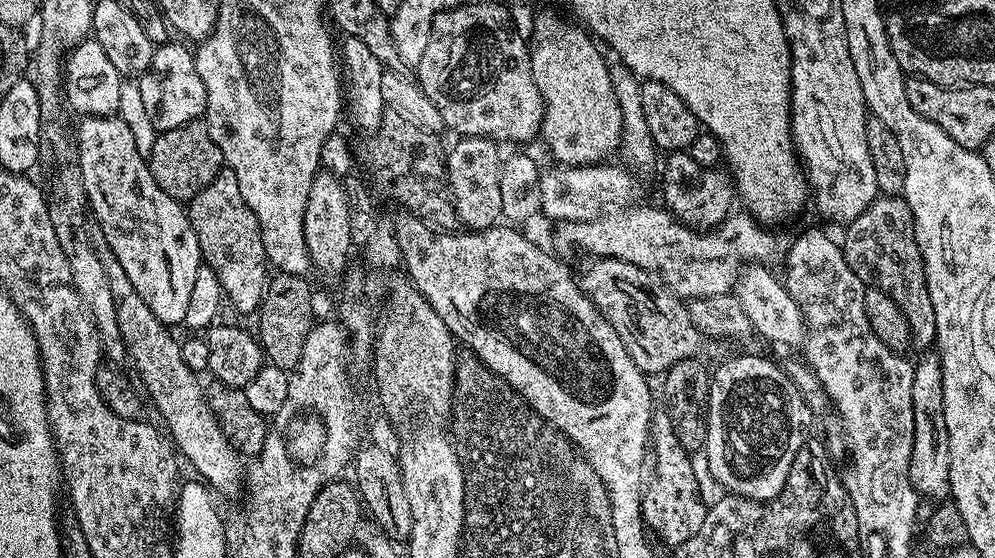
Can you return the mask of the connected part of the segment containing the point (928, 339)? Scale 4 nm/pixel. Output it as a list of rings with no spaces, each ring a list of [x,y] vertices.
[[[881,195],[843,232],[842,249],[854,274],[867,287],[881,288],[890,298],[894,298],[894,302],[898,302],[898,310],[902,310],[902,314],[906,314],[906,322],[910,322],[913,349],[931,349],[936,342],[934,305],[930,303],[926,270],[916,241],[914,214],[903,195]]]

